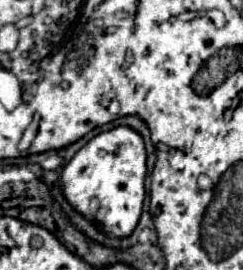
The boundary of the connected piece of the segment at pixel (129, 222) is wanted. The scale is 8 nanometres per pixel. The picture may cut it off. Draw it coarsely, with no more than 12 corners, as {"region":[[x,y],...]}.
{"region":[[128,126],[100,132],[64,166],[78,212],[130,236],[142,212],[146,150]]}

